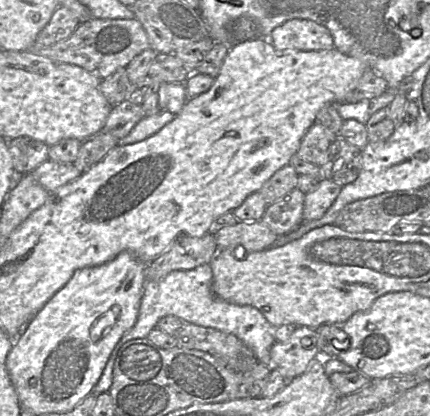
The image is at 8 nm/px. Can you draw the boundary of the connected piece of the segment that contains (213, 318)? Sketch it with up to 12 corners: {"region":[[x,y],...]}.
{"region":[[209,264],[146,281],[137,321],[94,387],[115,359],[168,315],[235,335],[272,368],[276,328],[257,308],[218,298]]}

